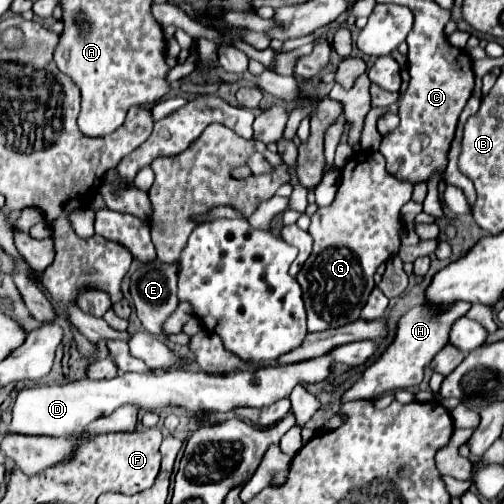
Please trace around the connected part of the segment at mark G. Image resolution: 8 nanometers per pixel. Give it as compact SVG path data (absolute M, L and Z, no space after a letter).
M357 151L341 171L341 185L335 195L335 201L329 207L321 207L311 217L309 235L313 237L313 253L301 267L297 281L303 289L303 301L307 309L307 329L309 331L325 331L333 327L341 327L359 319L365 301L375 287L373 275L377 267L399 253L399 227L401 217L399 209L411 201L413 185L409 181L399 181L385 169L385 159L379 151Z

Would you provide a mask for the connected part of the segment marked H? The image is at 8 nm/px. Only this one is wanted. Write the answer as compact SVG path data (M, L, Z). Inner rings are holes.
M455 303L451 309L439 311L435 307L421 305L421 307L413 307L411 311L407 311L399 319L399 323L397 323L395 339L391 341L391 345L379 355L379 359L375 359L363 371L363 375L353 383L353 387L341 397L341 403L357 401L357 399L375 399L377 395L383 395L385 391L393 391L393 389L413 389L413 387L417 387L421 383L421 379L423 379L425 365L449 341L451 325L455 323L457 317L465 315L469 307L471 307L469 303Z

